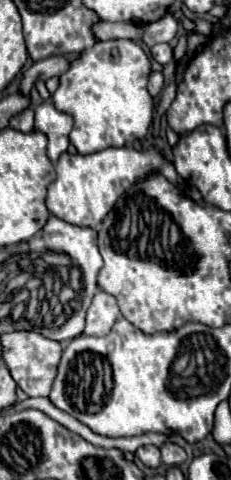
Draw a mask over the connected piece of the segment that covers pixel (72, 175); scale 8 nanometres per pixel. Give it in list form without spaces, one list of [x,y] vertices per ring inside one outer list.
[[[106,148],[86,156],[64,152],[56,162],[56,180],[48,188],[46,206],[64,222],[96,228],[104,220],[106,212],[110,212],[110,208],[116,204],[118,196],[122,196],[130,184],[150,176],[150,172],[164,174],[172,184],[180,184],[180,176],[176,174],[174,166],[154,150],[138,152],[134,148]]]

